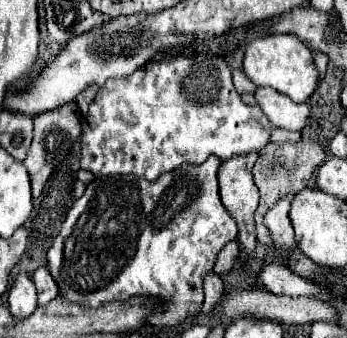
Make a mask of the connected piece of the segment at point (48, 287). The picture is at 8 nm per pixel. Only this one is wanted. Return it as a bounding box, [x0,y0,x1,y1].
[32,267,58,305]

